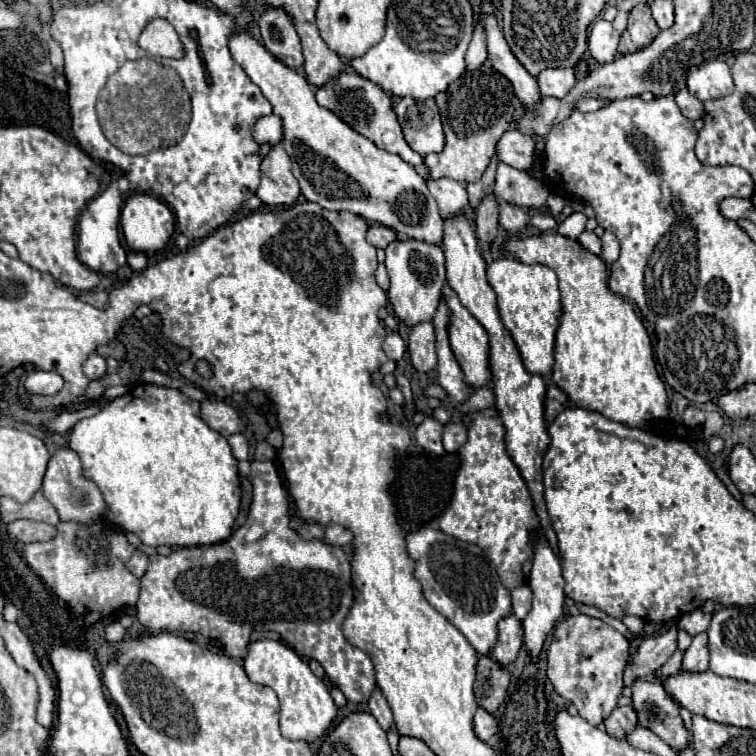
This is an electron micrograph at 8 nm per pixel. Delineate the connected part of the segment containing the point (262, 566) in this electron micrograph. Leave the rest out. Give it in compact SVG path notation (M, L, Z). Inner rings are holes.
M271 461L251 463L251 483L253 501L247 523L239 527L229 541L203 545L203 547L181 547L171 555L151 557L151 567L141 579L141 595L137 601L137 619L151 631L189 631L201 633L211 639L219 639L225 651L233 659L243 659L249 647L249 637L253 631L275 631L281 639L303 659L315 659L323 665L327 677L339 685L343 695L351 703L367 703L375 689L373 663L367 653L353 647L341 633L341 623L347 617L353 603L351 589L351 563L341 547L331 547L323 541L303 541L289 527L289 499L287 491L279 479L279 473ZM259 523L265 535L259 541L247 543L247 529ZM271 573L271 583L261 583L265 575Z

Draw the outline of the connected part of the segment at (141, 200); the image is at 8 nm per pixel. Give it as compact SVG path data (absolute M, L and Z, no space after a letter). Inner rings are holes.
M131 193L125 199L123 209L121 209L121 231L125 237L125 245L131 251L139 251L139 253L163 251L165 245L171 243L171 239L177 233L173 211L169 209L169 205L165 201L161 201L159 197L155 197L151 193Z

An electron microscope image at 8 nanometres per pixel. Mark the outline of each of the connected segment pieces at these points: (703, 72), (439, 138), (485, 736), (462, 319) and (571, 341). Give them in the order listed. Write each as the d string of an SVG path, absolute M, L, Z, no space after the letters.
M719 59L709 61L689 73L687 87L701 101L725 97L733 93L731 69L725 61L719 61Z
M401 97L395 101L395 113L405 141L413 151L425 157L429 153L439 153L445 147L441 115L433 97L425 101Z
M483 707L477 709L475 717L473 717L473 731L481 741L489 741L495 733L497 733L497 721L491 713L487 713Z
M445 283L441 291L443 301L449 307L449 343L465 373L465 381L479 387L489 381L489 337L481 329L479 321L459 303L457 293Z
M541 233L541 235L525 235L525 237L513 235L505 239L503 247L505 251L513 253L521 263L547 265L559 277L563 315L559 319L559 329L557 329L553 381L569 395L571 403L581 409L597 411L603 417L629 427L641 427L649 419L665 419L669 409L667 391L655 369L651 339L647 335L643 321L635 313L635 307L609 289L607 265L601 261L601 257L583 249L577 239L569 239L559 233Z

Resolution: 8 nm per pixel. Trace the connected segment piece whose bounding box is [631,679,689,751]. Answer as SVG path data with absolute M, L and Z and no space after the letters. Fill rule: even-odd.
M635 679L631 697L639 725L651 729L675 751L683 751L689 741L689 731L683 727L679 705L667 695L663 685L657 681Z

